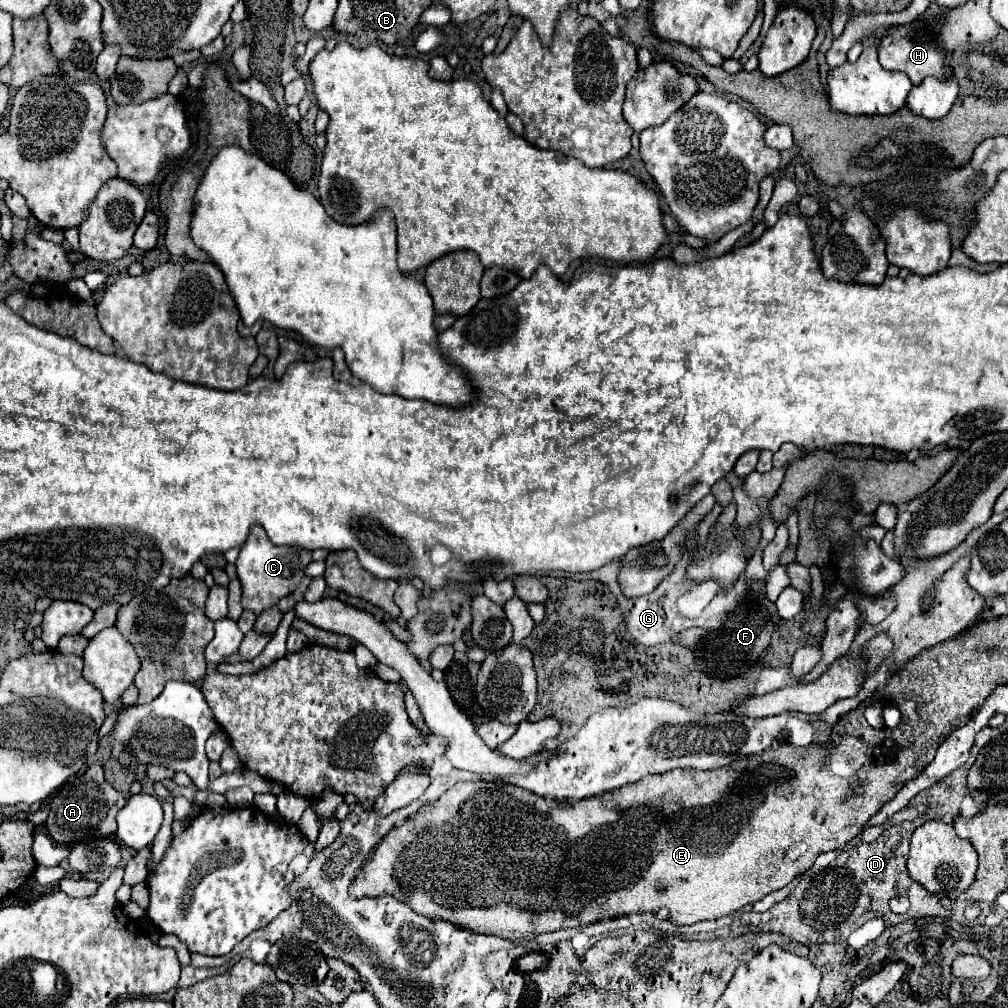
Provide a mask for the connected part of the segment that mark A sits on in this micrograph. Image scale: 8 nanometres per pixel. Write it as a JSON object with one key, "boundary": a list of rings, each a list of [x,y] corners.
{"boundary":[[[90,766],[84,776],[72,776],[52,798],[46,828],[58,844],[74,846],[84,840],[112,836],[116,832],[116,814],[126,804],[120,792],[116,792],[106,780],[102,766]]]}

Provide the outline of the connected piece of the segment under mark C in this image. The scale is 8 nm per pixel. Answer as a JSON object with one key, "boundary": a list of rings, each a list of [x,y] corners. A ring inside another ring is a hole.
{"boundary":[[[252,526],[248,542],[244,548],[240,548],[240,554],[236,560],[238,580],[242,584],[244,610],[252,610],[254,614],[262,614],[264,610],[276,606],[280,598],[294,592],[294,588],[304,578],[304,570],[310,562],[312,562],[310,552],[300,552],[300,548],[292,548],[292,546],[274,546],[268,540],[264,528]]]}

